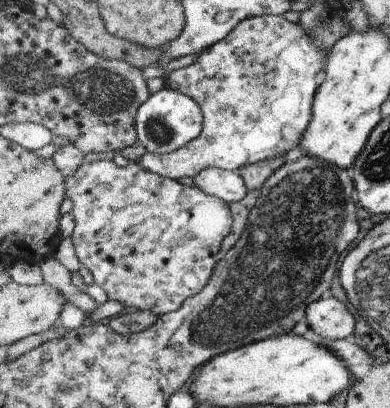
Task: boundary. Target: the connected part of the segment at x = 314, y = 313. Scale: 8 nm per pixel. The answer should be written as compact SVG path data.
M330 297L318 300L308 308L306 324L324 340L339 340L354 334L355 318L343 302Z

